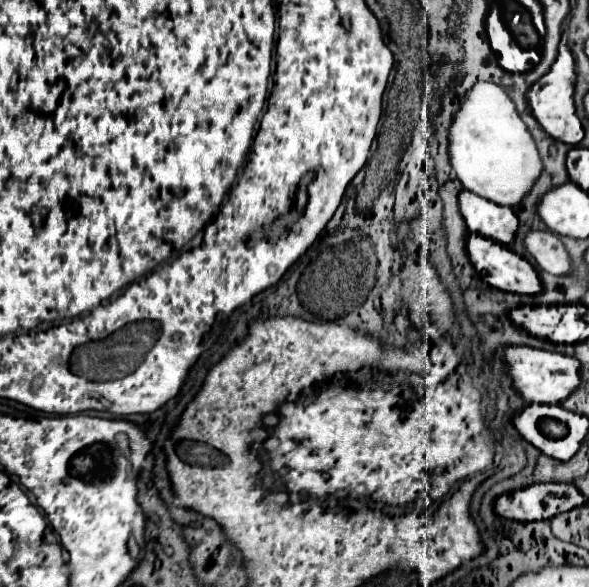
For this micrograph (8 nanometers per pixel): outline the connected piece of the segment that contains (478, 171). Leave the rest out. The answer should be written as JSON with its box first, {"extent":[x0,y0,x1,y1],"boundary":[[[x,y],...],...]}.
{"extent":[447,82,541,206],"boundary":[[[477,82],[465,92],[447,132],[449,160],[457,178],[467,190],[487,200],[515,206],[541,174],[541,160],[531,134],[505,90],[493,82]]]}

